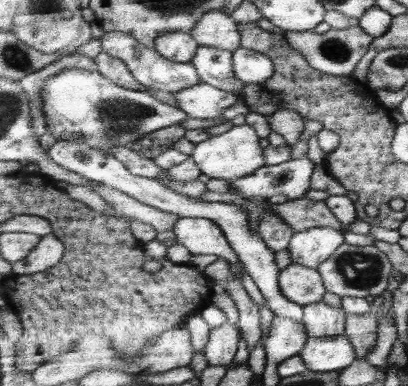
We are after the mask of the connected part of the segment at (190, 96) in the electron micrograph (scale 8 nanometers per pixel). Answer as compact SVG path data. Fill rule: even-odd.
M203 81L197 86L176 93L178 107L193 118L219 118L240 101L238 94L221 90Z

